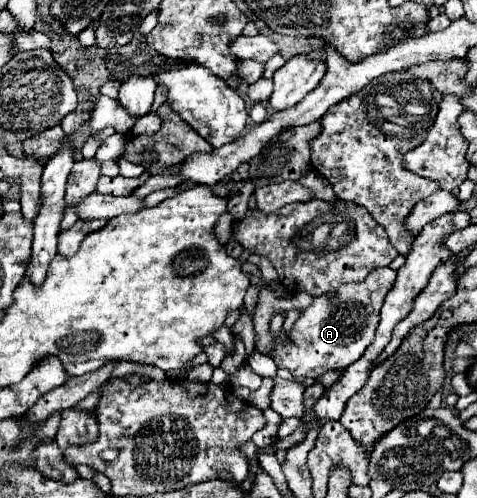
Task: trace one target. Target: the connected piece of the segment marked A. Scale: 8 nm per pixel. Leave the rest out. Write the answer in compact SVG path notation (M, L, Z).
M377 268L359 284L345 284L333 294L313 298L313 304L301 312L289 332L279 330L273 334L271 356L275 364L279 368L287 368L297 380L319 378L331 370L341 372L349 368L373 342L379 324L379 310L395 278L397 272L391 268Z

